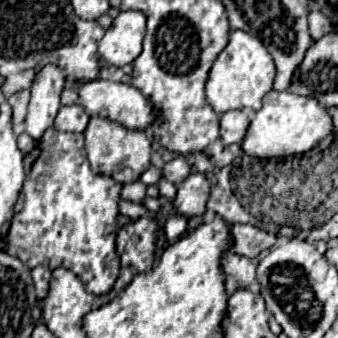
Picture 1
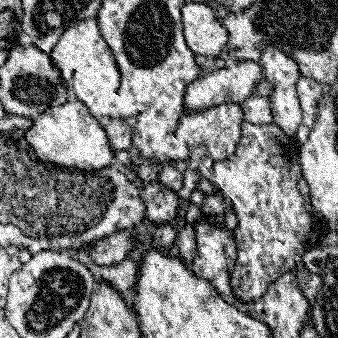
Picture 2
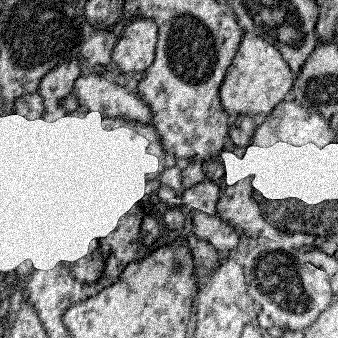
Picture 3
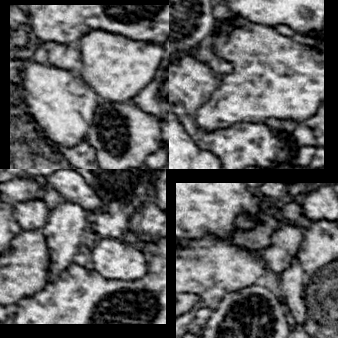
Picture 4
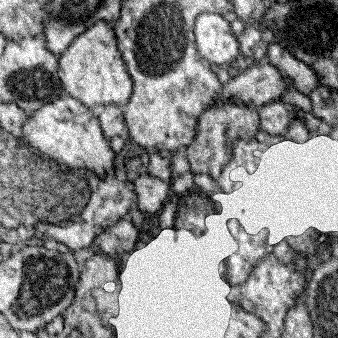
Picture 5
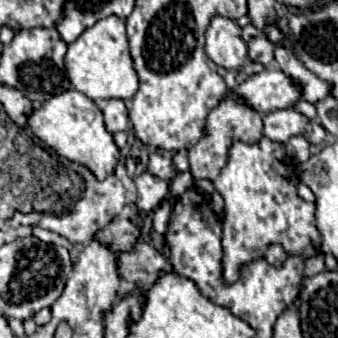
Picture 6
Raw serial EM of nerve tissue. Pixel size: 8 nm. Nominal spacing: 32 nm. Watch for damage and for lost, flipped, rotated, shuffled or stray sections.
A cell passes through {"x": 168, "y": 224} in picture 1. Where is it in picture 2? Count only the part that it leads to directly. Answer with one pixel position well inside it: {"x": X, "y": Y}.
{"x": 165, "y": 237}

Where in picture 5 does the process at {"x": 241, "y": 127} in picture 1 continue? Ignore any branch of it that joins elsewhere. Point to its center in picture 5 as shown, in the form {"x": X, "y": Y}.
{"x": 112, "y": 122}

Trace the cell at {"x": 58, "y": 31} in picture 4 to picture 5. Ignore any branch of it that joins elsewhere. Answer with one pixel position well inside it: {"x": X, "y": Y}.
{"x": 174, "y": 85}

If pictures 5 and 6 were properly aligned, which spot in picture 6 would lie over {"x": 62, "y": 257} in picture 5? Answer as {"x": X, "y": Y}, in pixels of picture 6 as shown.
{"x": 56, "y": 249}

